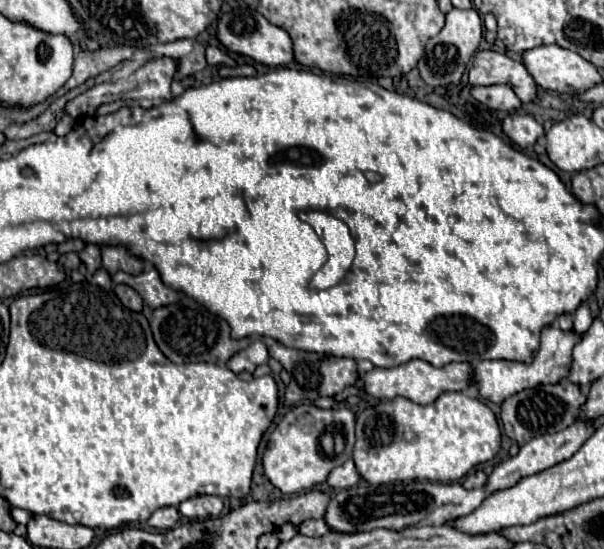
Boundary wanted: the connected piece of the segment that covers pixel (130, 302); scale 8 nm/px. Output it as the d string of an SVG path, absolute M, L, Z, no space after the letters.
M113 285L113 291L117 293L119 301L127 307L127 309L133 309L133 311L141 311L143 309L143 301L139 297L139 293L135 289L131 289L129 285Z

